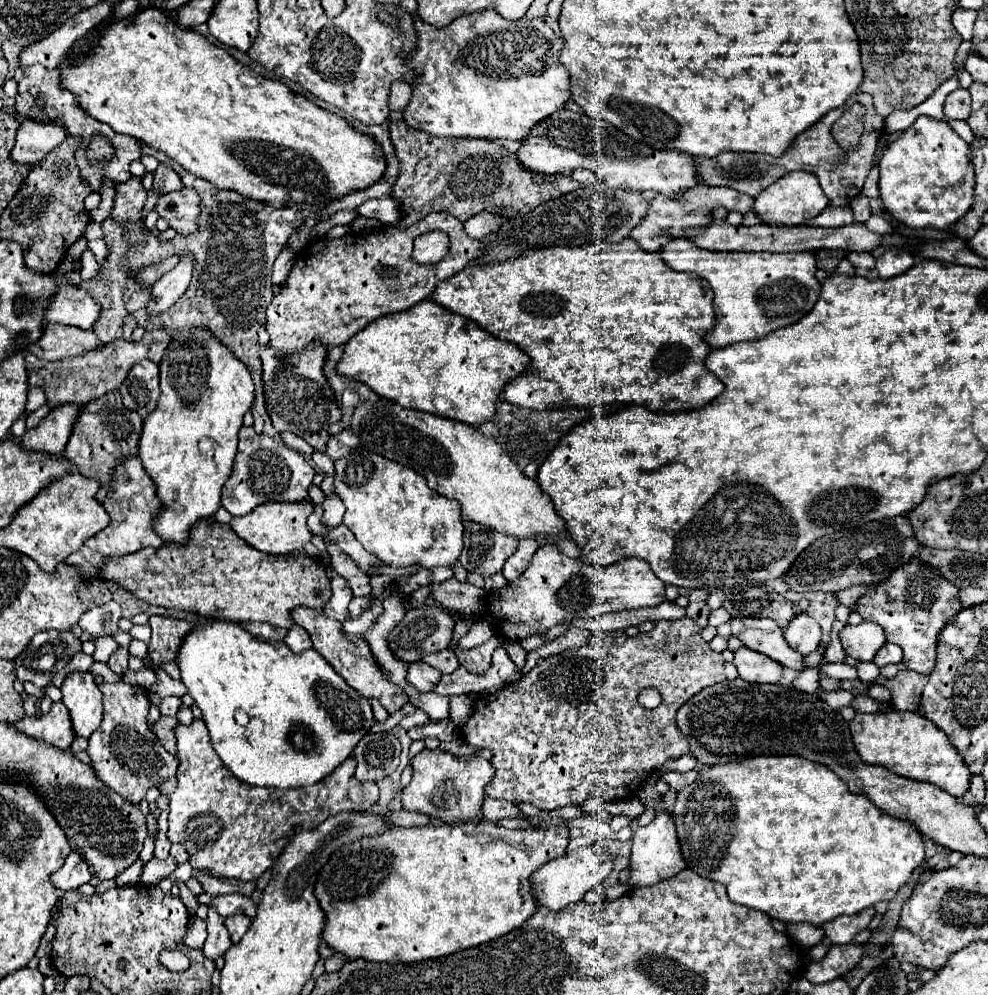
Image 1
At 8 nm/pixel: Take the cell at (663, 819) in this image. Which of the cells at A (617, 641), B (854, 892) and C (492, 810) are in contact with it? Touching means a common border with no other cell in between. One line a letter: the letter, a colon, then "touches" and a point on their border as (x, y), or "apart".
A: touches (644, 783)
B: touches (678, 841)
C: apart

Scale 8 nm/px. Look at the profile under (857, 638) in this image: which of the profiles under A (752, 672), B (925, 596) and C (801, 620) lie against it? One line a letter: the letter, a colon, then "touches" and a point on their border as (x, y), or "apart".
A: apart
B: touches (878, 625)
C: apart

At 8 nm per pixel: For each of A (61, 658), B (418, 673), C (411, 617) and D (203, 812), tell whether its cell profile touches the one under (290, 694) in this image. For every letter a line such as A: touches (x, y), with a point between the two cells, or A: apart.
A: apart
B: apart
C: apart
D: touches (258, 785)

